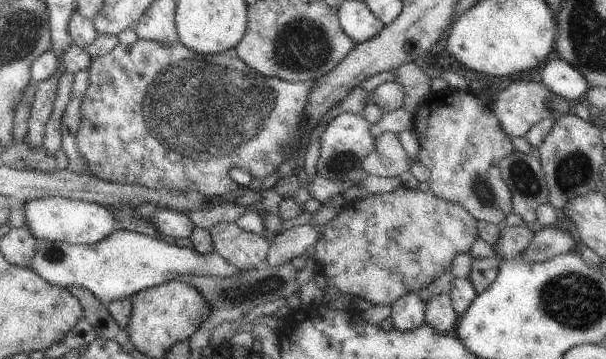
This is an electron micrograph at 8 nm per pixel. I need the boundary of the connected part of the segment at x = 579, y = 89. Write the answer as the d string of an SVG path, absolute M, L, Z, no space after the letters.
M554 59L540 70L541 82L554 91L556 95L564 97L571 103L584 101L584 97L590 87L586 77L572 67L566 59Z

